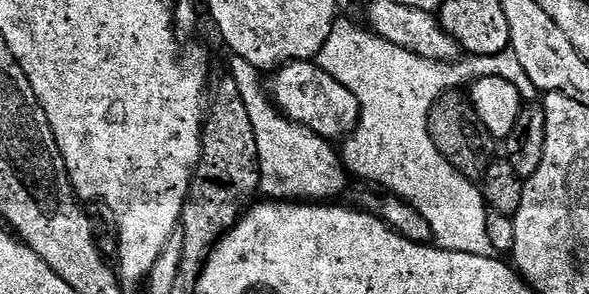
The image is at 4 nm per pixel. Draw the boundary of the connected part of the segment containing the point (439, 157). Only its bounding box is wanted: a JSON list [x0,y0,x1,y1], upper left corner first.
[316,21,536,258]

